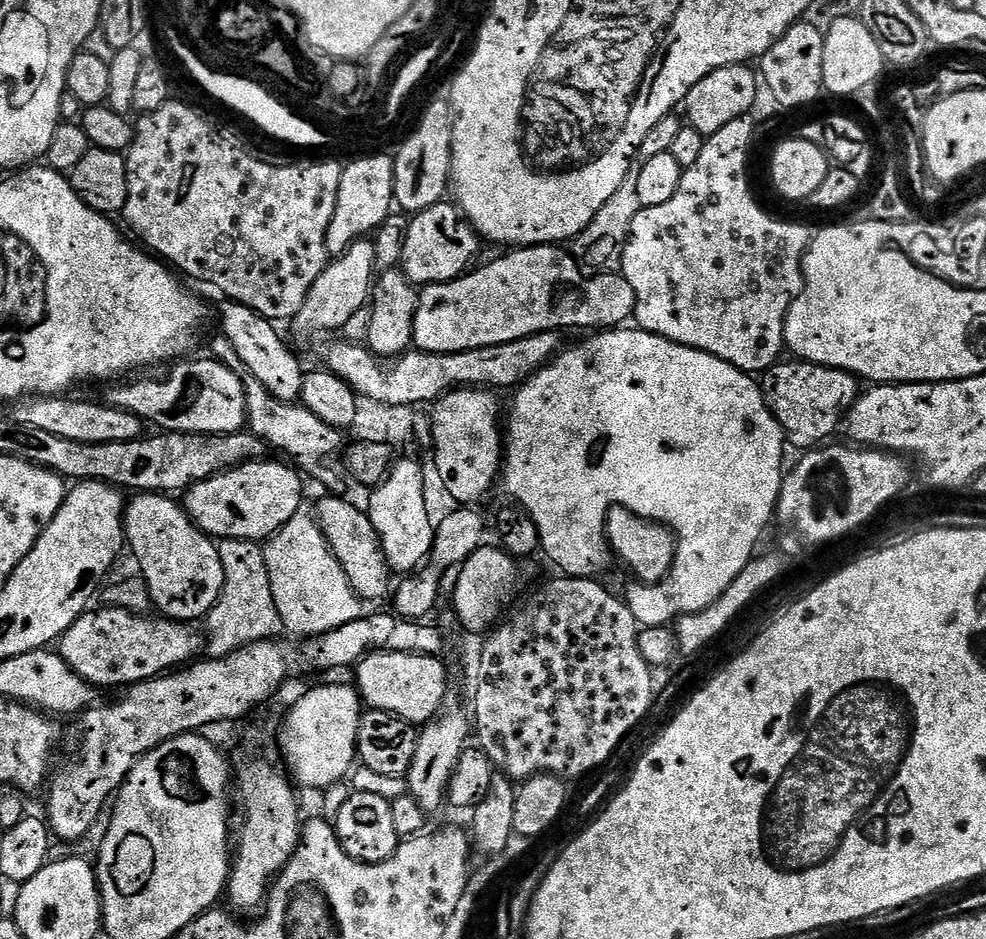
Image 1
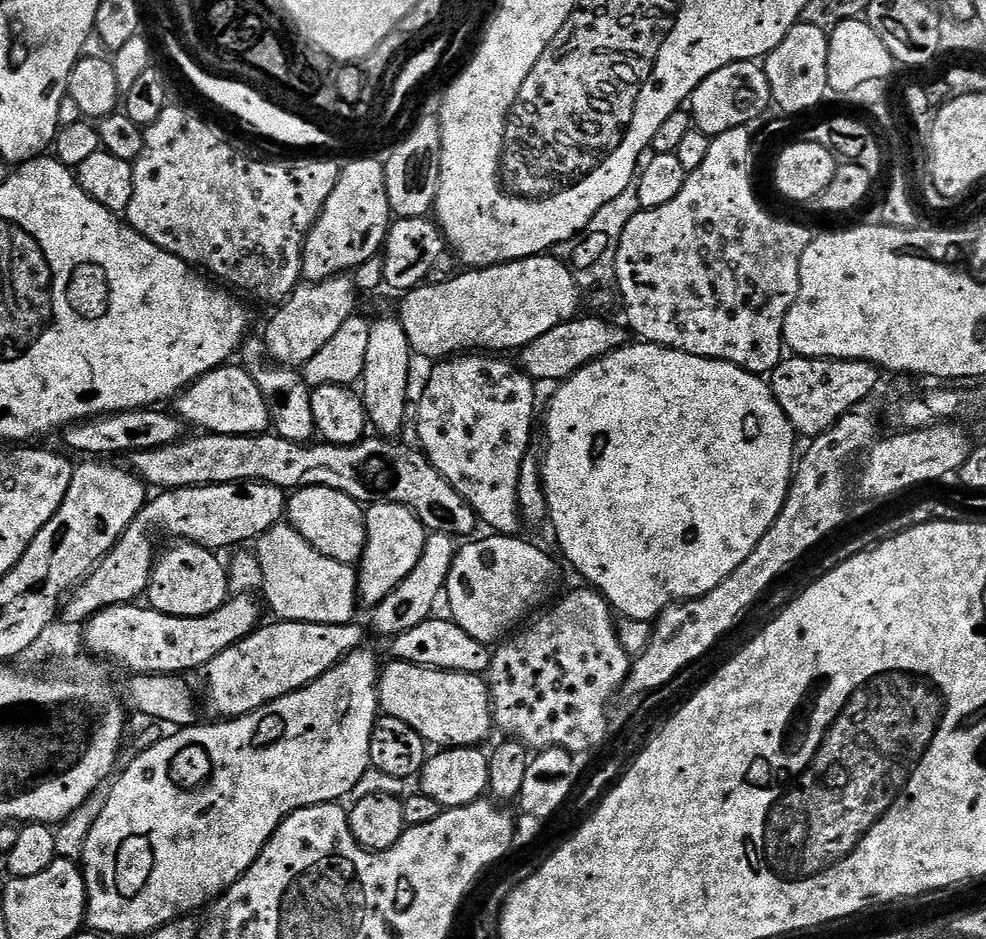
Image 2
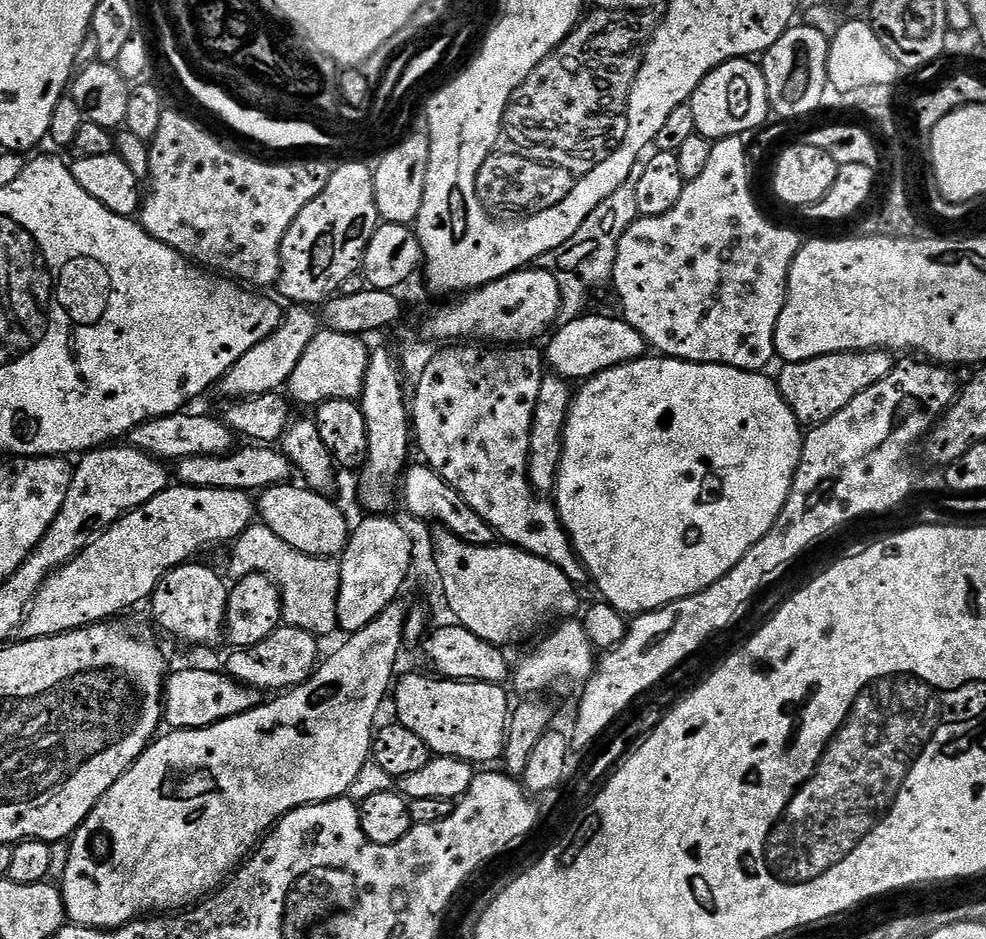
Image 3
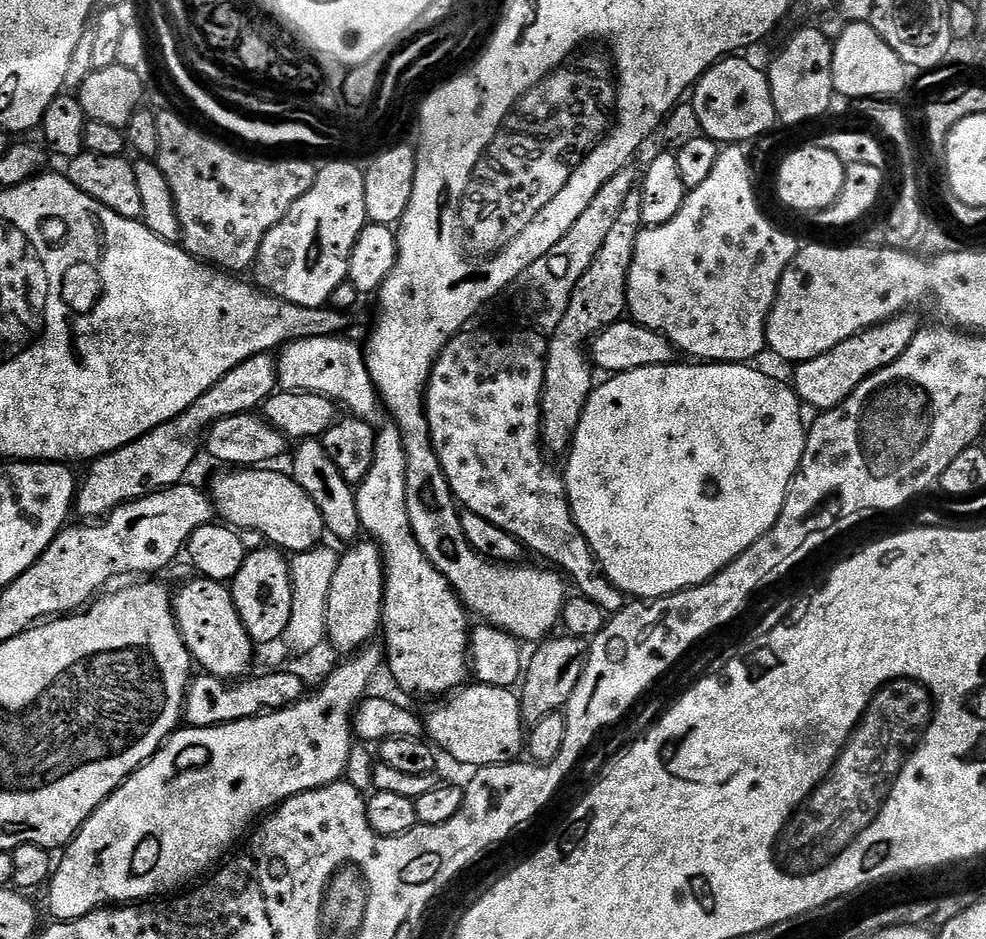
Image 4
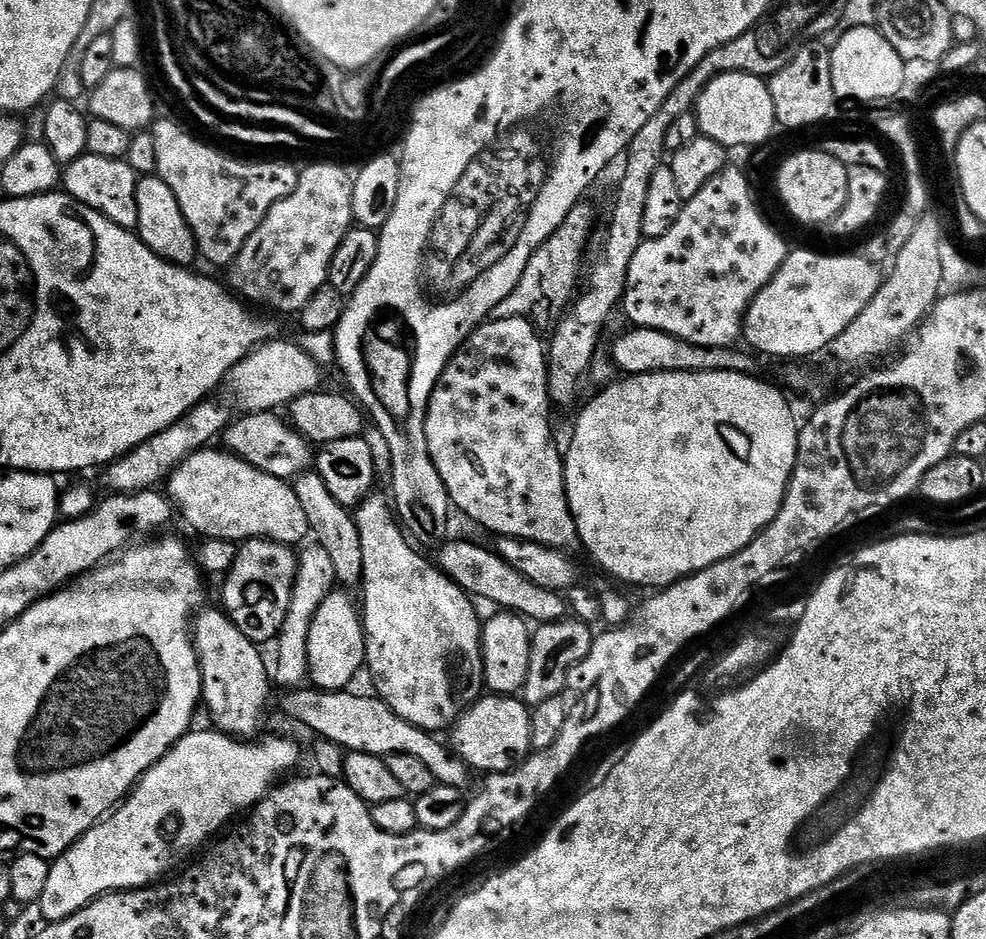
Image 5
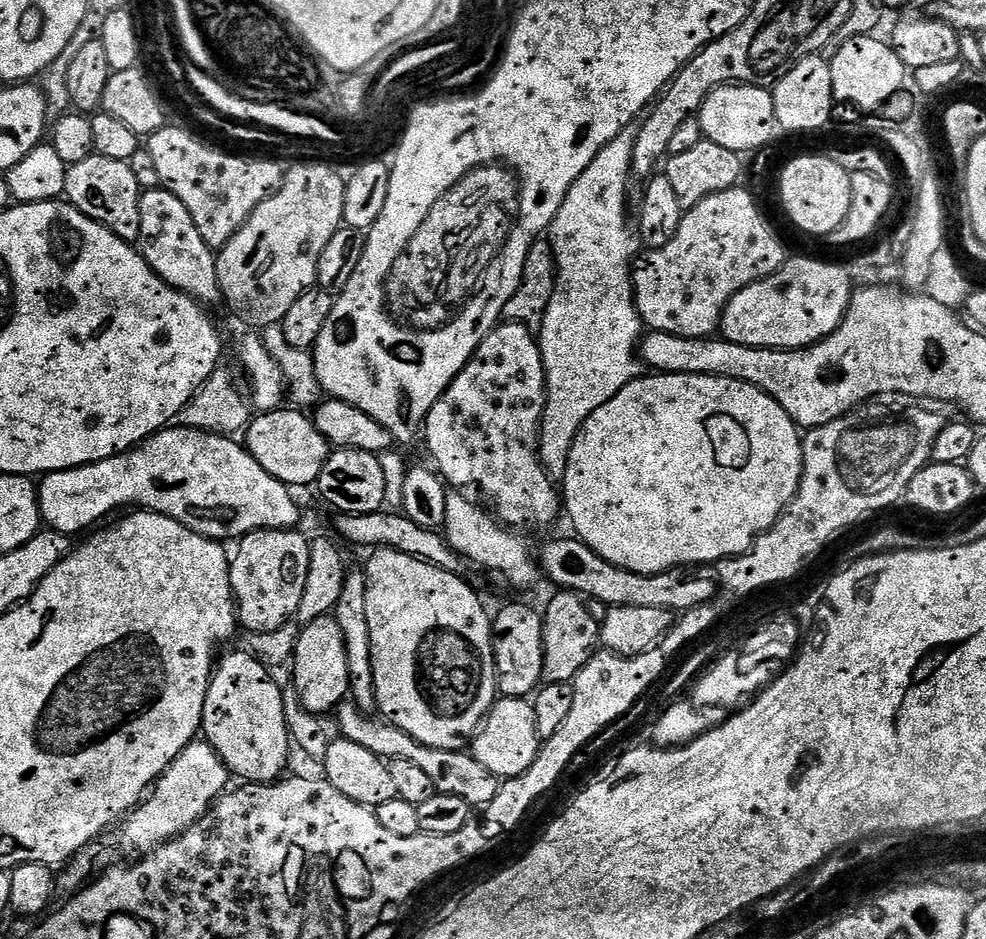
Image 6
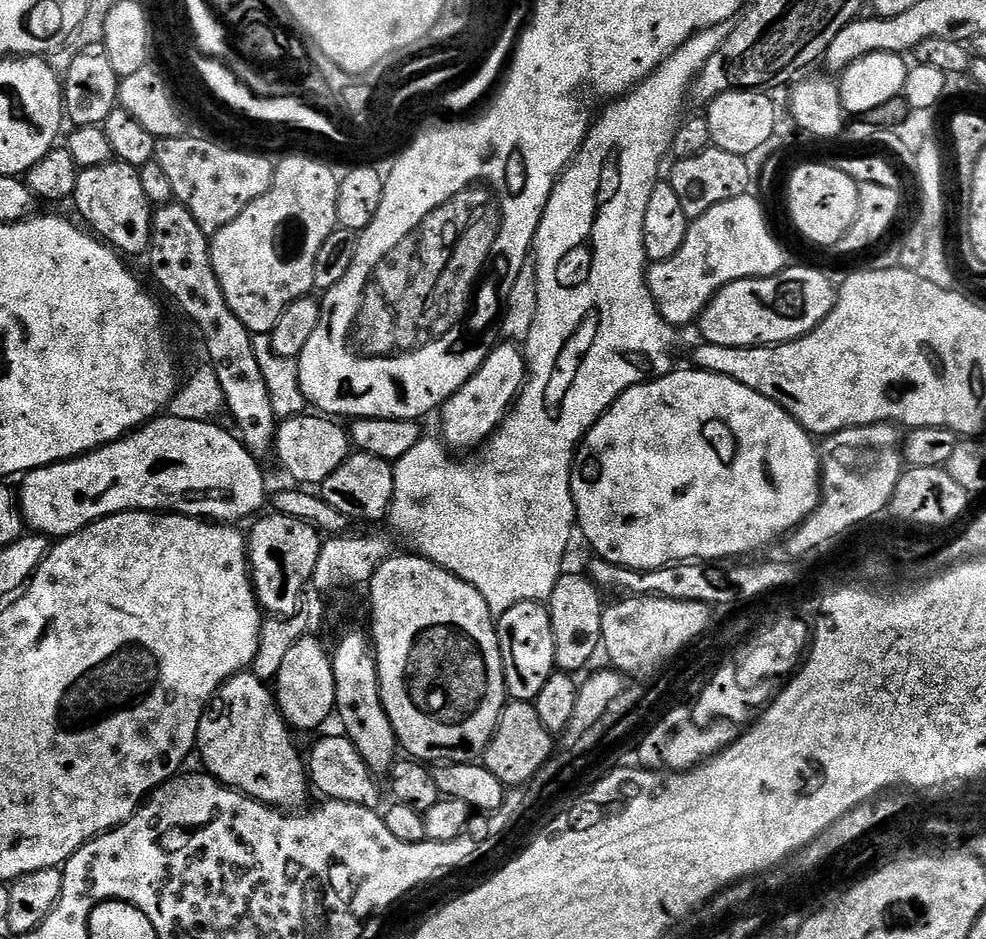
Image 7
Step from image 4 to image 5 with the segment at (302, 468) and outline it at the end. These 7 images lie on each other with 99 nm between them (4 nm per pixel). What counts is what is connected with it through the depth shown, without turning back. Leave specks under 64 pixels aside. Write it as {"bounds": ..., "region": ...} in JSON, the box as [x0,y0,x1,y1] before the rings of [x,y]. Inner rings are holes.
{"bounds":[294,470,364,586],"region":[[[309,470],[296,477],[294,487],[298,494],[298,502],[302,502],[302,510],[306,510],[306,522],[315,543],[320,544],[322,550],[326,550],[326,554],[330,554],[330,559],[334,562],[337,581],[344,586],[359,585],[364,579],[364,571],[362,570],[362,538],[356,525],[355,515],[340,505],[334,495],[330,494],[326,482],[315,470]]]}

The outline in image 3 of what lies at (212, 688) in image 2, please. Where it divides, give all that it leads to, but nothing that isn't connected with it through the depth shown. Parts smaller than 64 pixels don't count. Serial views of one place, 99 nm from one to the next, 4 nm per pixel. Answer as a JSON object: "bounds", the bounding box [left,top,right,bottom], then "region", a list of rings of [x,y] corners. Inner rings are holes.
{"bounds":[227,626,321,690],"region":[[[281,626],[270,634],[270,638],[262,638],[249,648],[237,648],[229,651],[227,675],[233,676],[239,684],[245,684],[251,688],[267,690],[267,688],[280,688],[276,690],[287,690],[304,684],[312,677],[312,673],[318,667],[321,659],[321,641],[313,636],[311,632],[301,628],[290,628]]]}

